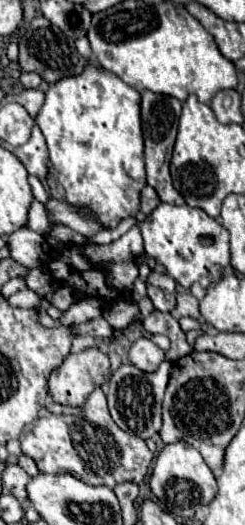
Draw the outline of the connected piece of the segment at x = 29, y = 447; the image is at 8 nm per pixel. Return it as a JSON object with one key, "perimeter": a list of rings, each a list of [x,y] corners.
{"perimeter":[[[101,387],[91,393],[83,409],[83,415],[47,415],[37,419],[33,429],[21,439],[21,451],[37,463],[41,473],[69,473],[87,485],[107,485],[111,489],[125,481],[141,483],[153,459],[147,443],[115,425]]]}

